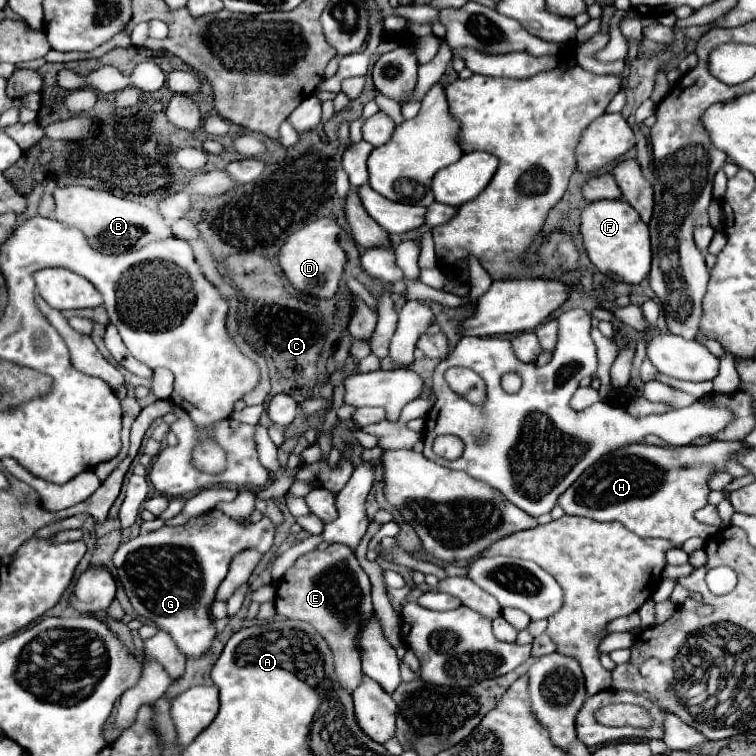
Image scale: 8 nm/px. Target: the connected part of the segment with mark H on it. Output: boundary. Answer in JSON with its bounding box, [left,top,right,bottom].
[557,440,743,544]

